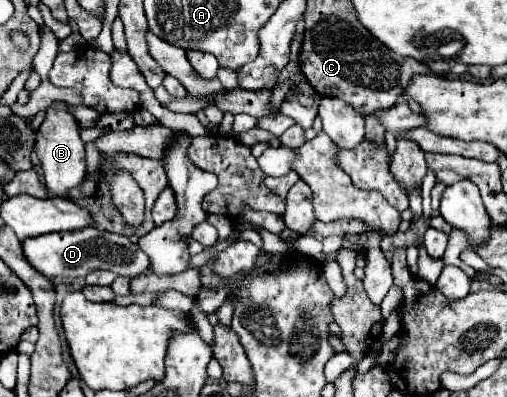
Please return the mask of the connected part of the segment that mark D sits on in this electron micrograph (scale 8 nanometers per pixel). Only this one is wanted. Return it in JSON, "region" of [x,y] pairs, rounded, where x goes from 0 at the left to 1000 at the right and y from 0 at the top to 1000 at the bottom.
{"region":[[[168,572],[160,582],[124,582],[124,587],[105,587],[105,592],[77,592],[65,602],[49,602],[41,617],[45,617],[45,642],[57,657],[57,668],[97,703],[168,698],[172,688],[187,678],[211,678],[239,698],[270,698],[294,683],[294,652],[270,622],[270,602],[199,582],[191,572]]]}

